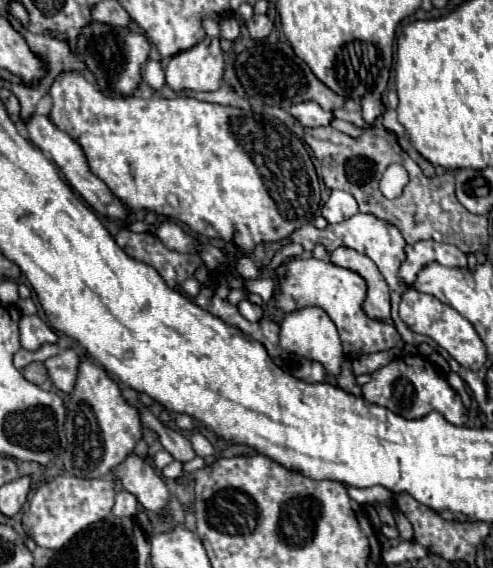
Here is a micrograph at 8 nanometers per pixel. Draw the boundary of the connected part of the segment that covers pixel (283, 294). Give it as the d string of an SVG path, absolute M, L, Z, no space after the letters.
M290 259L286 265L276 269L280 289L274 295L276 309L282 313L292 313L304 307L320 307L328 313L340 333L340 341L346 353L380 353L400 345L400 335L390 323L368 319L362 313L362 301L366 297L366 281L358 277L358 273L350 273L350 269L342 269L330 261L318 259Z

